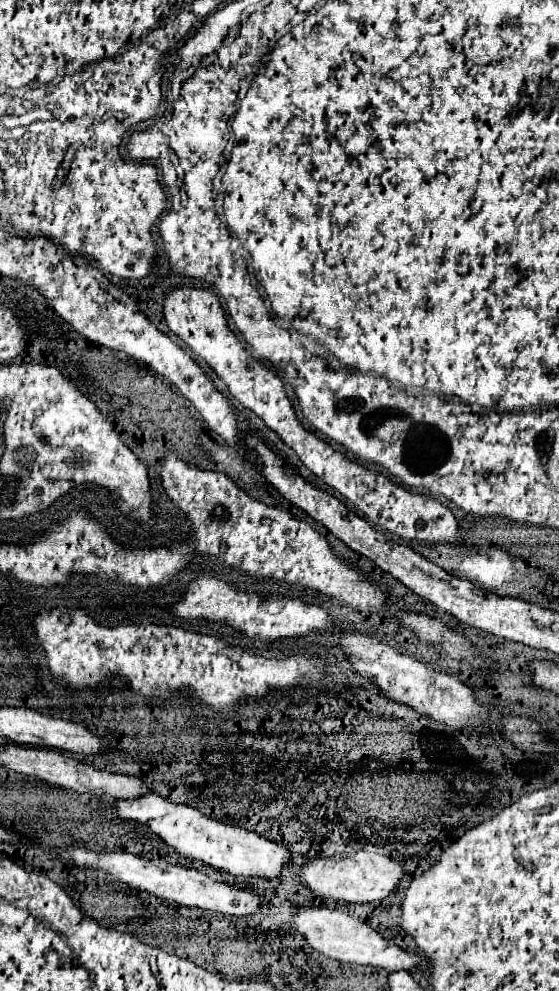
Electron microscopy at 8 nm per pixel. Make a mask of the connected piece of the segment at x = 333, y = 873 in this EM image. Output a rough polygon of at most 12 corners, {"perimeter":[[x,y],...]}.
{"perimeter":[[369,851],[319,857],[299,869],[317,895],[367,903],[405,877]]}

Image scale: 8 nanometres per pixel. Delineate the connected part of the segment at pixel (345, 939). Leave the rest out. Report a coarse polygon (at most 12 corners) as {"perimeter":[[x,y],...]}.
{"perimeter":[[297,907],[293,927],[325,957],[409,971],[421,957],[345,911]]}

